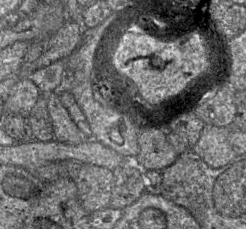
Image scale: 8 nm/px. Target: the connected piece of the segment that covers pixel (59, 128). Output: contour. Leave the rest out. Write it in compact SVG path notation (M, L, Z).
M58 92L46 95L47 109L50 116L54 139L68 144L81 144L87 140L77 127L67 109L62 105Z

